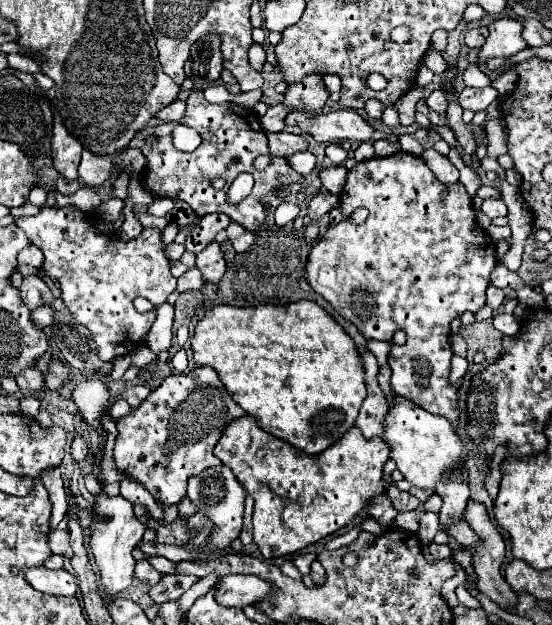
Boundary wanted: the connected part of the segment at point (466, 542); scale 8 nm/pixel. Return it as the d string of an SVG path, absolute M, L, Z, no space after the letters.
M460 519L458 523L452 523L448 527L448 535L454 537L462 547L470 547L470 545L474 545L480 539L476 535L476 531L472 531L472 527L468 523L464 523L464 519Z

